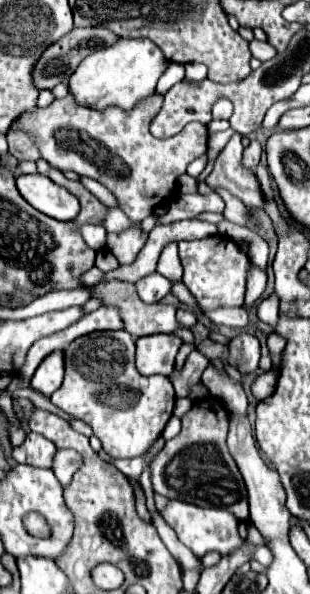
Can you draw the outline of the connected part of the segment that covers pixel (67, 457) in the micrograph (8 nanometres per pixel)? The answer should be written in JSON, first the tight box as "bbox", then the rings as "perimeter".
{"bbox":[53,450,81,488],"perimeter":[[[57,450],[55,462],[53,462],[53,472],[57,476],[57,480],[67,488],[71,484],[71,478],[75,474],[75,470],[81,466],[81,456],[77,456],[77,452],[73,450]]]}

